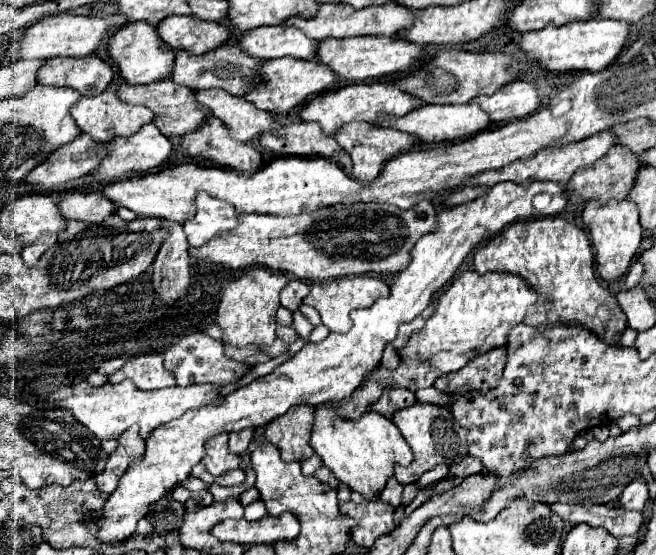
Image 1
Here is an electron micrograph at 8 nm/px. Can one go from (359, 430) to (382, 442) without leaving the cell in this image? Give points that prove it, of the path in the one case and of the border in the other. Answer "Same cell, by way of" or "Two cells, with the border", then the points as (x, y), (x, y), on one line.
Same cell, by way of (372, 435)

